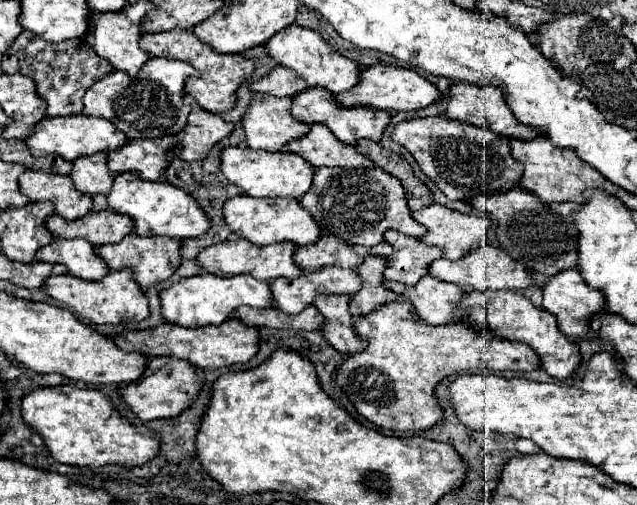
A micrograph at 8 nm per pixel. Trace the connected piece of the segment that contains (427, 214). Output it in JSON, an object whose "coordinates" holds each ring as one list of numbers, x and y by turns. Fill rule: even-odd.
{"coordinates":[[432,203,426,209,412,211,412,217,414,217,414,221,418,221,420,225,426,227,426,235,422,235,420,241,426,243,426,245,440,247,442,253,444,253,444,257,450,259,450,261,456,261,462,255,466,255,470,249,476,249,478,247,478,241,484,239,484,235,488,231,488,225,490,225,490,221,486,217,464,215,464,213,452,211,448,207,442,207,438,203]]}

